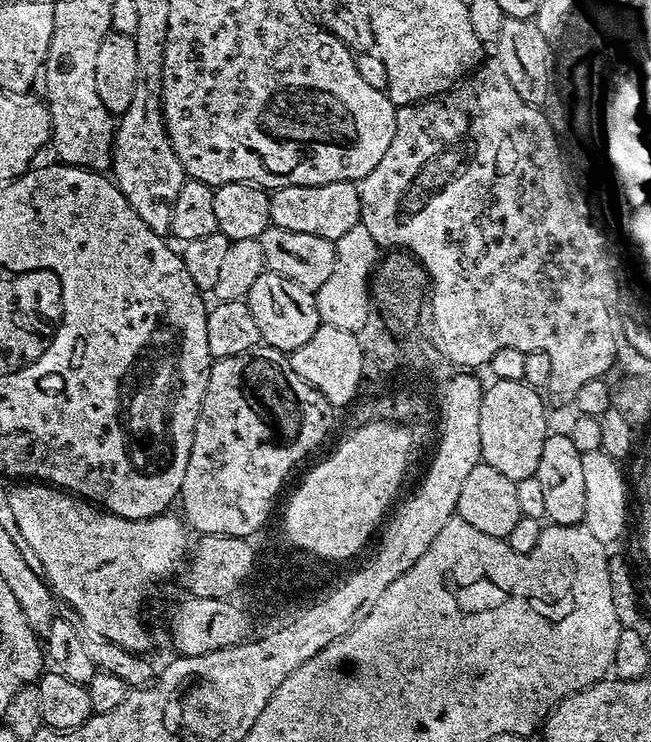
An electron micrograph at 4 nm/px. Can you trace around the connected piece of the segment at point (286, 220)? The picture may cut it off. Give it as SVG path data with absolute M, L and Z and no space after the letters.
M353 181L330 182L322 186L286 186L271 193L270 221L282 230L298 230L302 234L318 234L335 242L360 219L360 189Z

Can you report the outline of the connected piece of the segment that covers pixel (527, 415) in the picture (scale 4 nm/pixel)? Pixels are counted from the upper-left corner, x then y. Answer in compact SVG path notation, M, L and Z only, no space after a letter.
M493 379L491 383L484 388L482 410L478 418L481 461L494 466L494 470L506 474L506 478L511 480L535 476L538 458L542 458L542 446L550 434L548 412L544 409L545 397L523 380Z

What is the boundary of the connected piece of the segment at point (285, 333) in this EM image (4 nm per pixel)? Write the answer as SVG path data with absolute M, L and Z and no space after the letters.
M267 270L254 278L254 286L250 286L246 303L250 314L254 314L261 341L285 354L292 353L302 346L302 342L314 338L314 330L318 330L322 323L313 292L298 286L298 282L290 282L290 278L282 278Z

